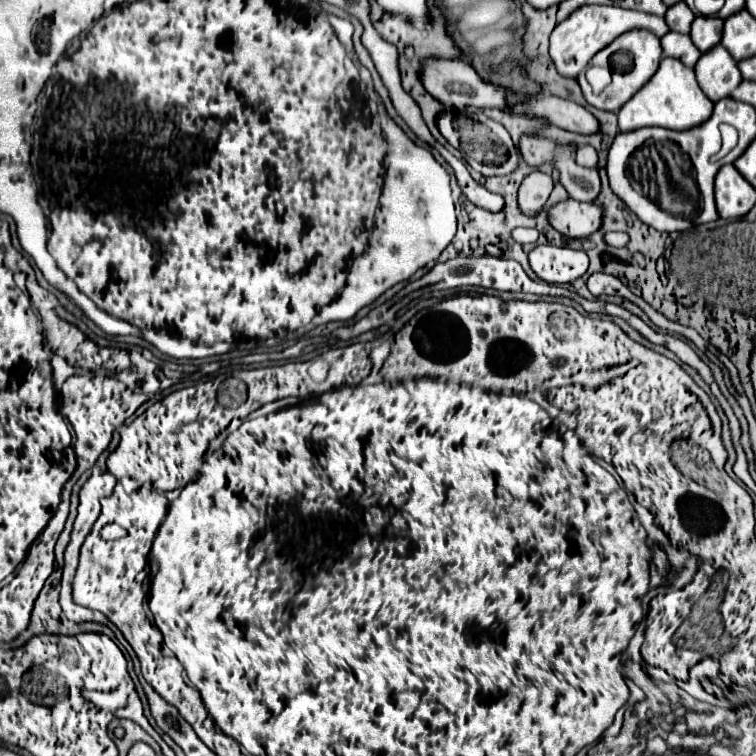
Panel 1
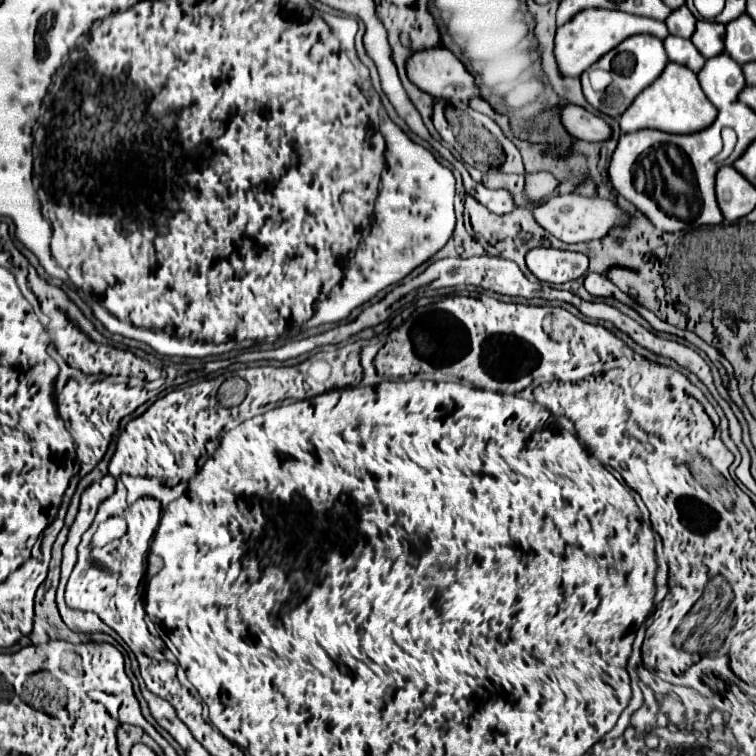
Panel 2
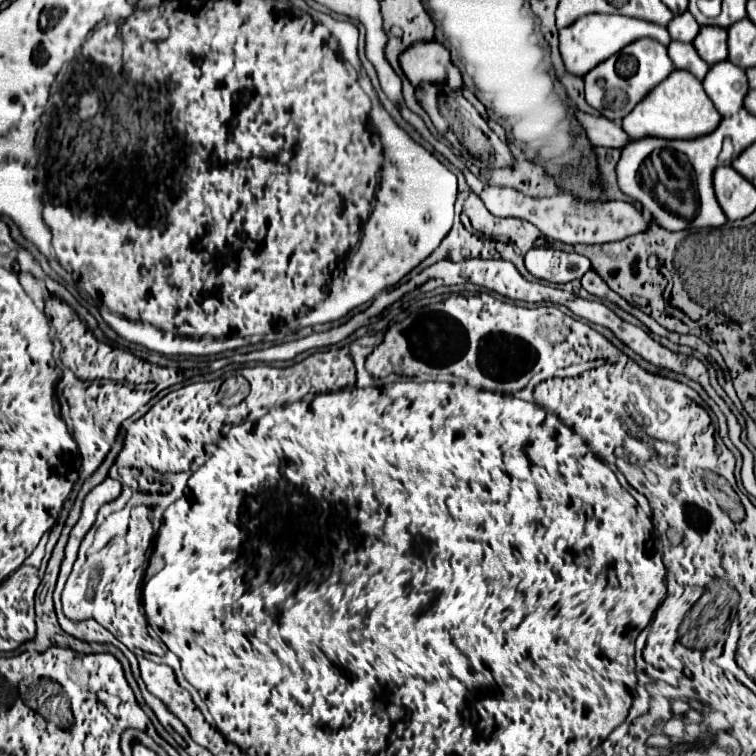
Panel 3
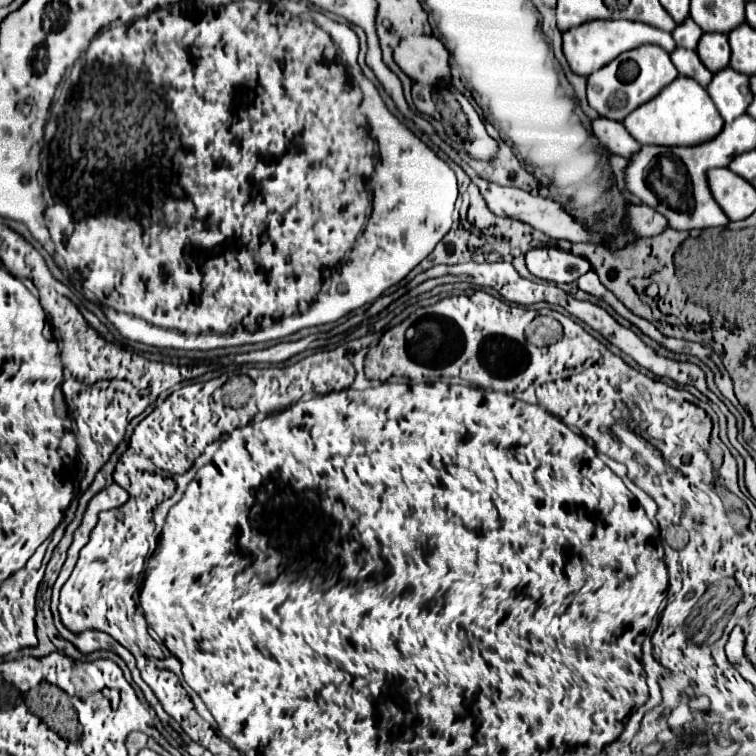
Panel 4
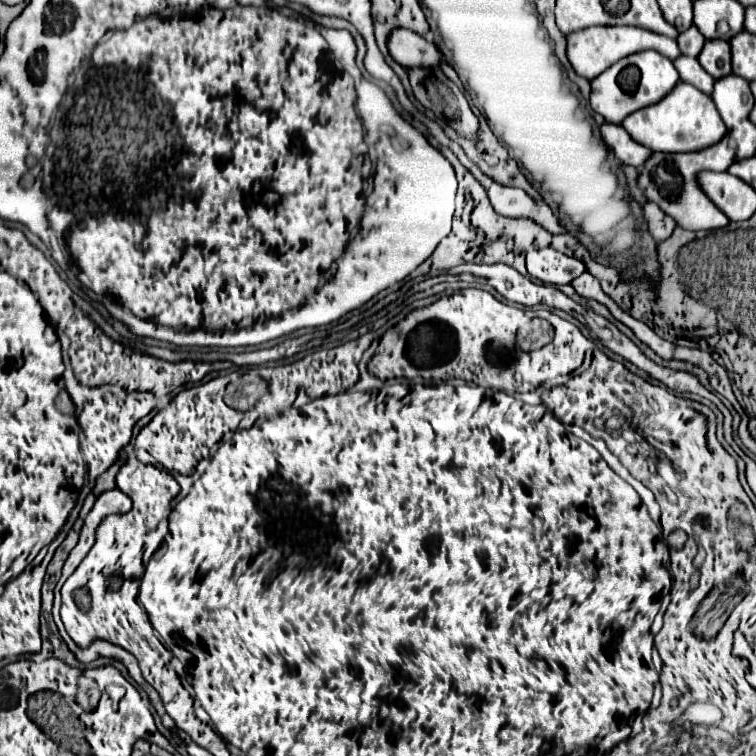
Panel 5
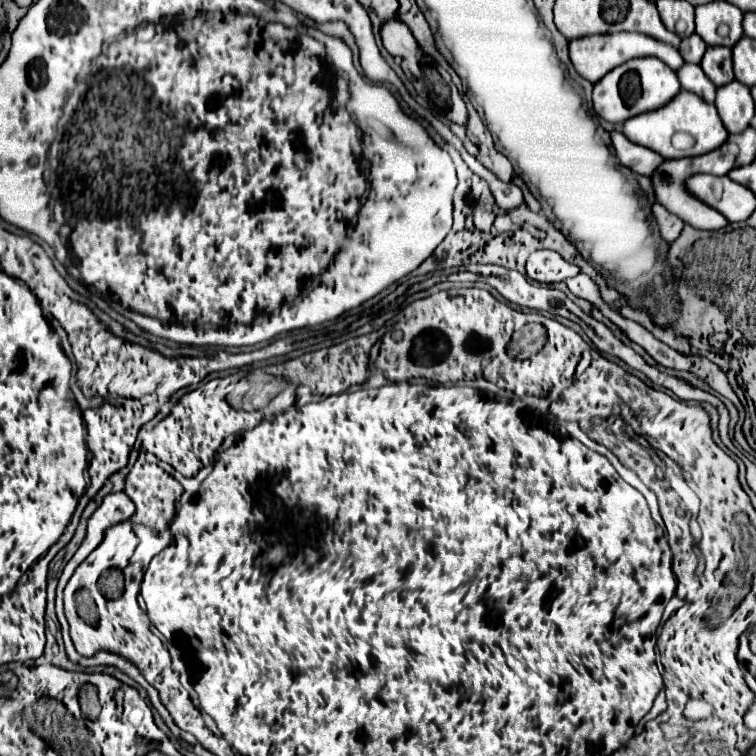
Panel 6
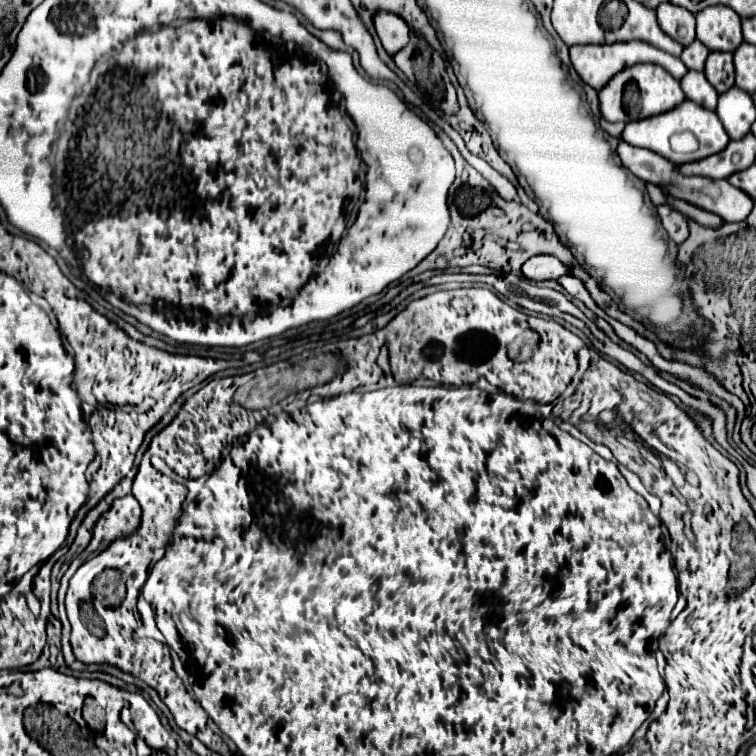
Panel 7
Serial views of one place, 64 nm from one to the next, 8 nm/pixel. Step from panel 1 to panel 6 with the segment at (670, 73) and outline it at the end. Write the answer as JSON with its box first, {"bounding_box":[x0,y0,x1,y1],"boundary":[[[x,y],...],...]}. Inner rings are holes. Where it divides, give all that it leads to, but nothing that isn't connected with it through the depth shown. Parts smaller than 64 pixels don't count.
{"bounding_box":[622,90,728,160],"boundary":[[[682,90],[680,96],[676,96],[676,100],[672,100],[672,104],[668,104],[668,108],[660,108],[660,112],[646,112],[644,116],[636,116],[636,120],[626,120],[624,128],[622,128],[622,134],[630,142],[634,142],[638,146],[646,146],[646,148],[658,152],[660,156],[664,156],[668,160],[708,154],[716,148],[720,148],[728,138],[728,132],[726,132],[724,124],[720,124],[720,116],[716,116],[716,106],[700,100],[696,94],[686,92],[686,90]],[[676,132],[692,134],[694,140],[696,140],[696,146],[692,150],[684,150],[684,152],[676,150],[670,144],[670,138]]]}

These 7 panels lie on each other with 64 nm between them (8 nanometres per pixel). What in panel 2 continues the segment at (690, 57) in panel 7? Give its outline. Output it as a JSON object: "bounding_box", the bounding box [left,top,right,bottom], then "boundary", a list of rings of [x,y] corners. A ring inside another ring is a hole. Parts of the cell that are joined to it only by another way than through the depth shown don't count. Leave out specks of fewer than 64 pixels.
{"bounding_box":[666,6,696,38],"boundary":[[[684,6],[678,8],[676,12],[672,12],[666,20],[666,26],[670,30],[672,36],[680,36],[680,38],[690,38],[696,30],[696,18],[694,14]]]}

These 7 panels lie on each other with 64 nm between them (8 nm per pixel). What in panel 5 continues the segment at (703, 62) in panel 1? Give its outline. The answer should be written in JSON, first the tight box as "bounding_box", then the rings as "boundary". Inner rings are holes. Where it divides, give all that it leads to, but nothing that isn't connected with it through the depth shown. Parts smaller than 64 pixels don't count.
{"bounding_box":[712,74,754,130],"boundary":[[[734,74],[724,76],[724,80],[716,80],[712,100],[728,130],[746,120],[754,106],[754,96],[750,92],[748,82],[740,80]]]}

